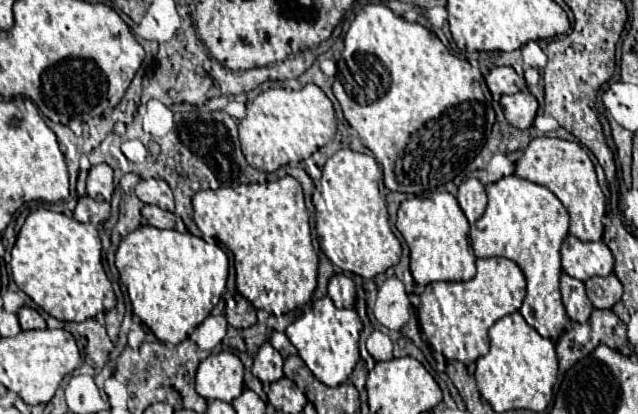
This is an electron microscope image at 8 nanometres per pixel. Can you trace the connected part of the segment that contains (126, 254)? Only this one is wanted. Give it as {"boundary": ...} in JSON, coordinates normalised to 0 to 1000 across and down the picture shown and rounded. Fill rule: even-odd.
{"boundary":[[[237,543],[218,548],[190,577],[180,640],[202,703],[208,756],[255,829],[284,829],[340,737],[353,703],[356,611],[315,572],[281,558],[255,558]]]}

